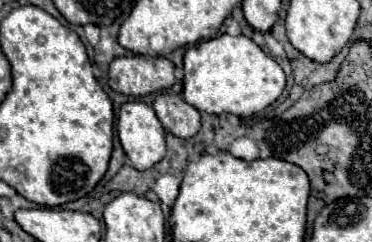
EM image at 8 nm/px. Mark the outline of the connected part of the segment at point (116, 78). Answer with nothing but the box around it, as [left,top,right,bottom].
[109,56,175,96]

